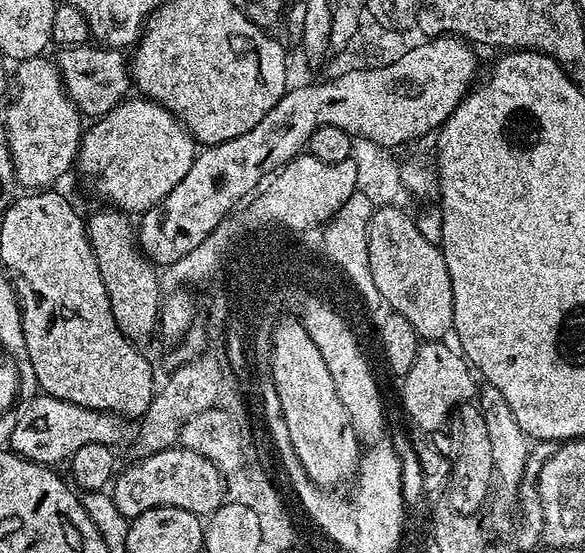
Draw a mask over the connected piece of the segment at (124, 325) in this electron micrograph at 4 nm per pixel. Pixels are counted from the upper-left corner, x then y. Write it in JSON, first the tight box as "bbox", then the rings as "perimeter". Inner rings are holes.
{"bbox":[88,208,163,344],"perimeter":[[[104,208],[88,217],[88,236],[91,249],[97,258],[97,266],[101,272],[102,282],[109,294],[110,309],[117,328],[132,343],[141,344],[158,327],[161,313],[159,300],[163,290],[161,278],[156,265],[139,248],[132,219],[116,208]]]}

